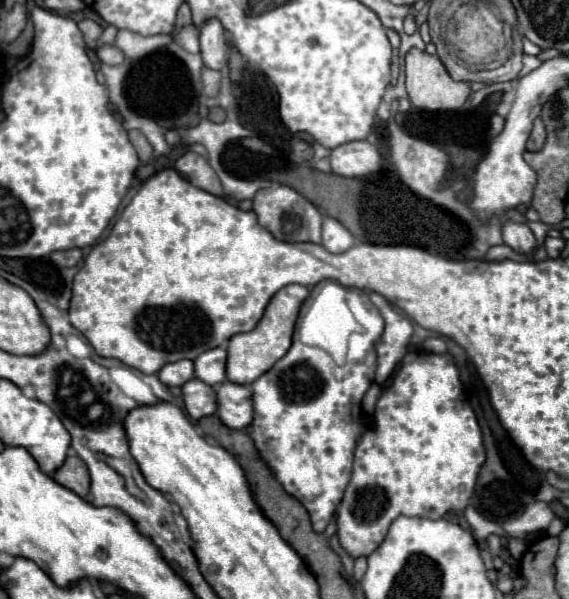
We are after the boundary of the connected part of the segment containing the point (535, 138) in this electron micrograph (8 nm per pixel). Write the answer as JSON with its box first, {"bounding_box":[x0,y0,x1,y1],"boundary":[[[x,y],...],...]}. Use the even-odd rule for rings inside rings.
{"bounding_box":[527,119,545,151],"boundary":[[[535,119],[535,127],[531,131],[527,149],[529,151],[541,151],[543,149],[543,143],[545,143],[545,127],[543,127],[543,121],[541,119]]]}

